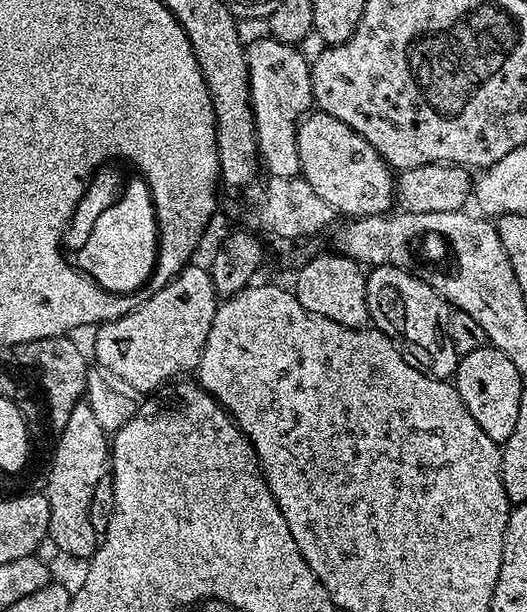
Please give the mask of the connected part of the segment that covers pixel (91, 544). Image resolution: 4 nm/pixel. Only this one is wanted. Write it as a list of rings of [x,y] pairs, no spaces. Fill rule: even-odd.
[[[82,401],[78,405],[74,405],[74,413],[70,413],[70,421],[66,421],[64,426],[64,432],[59,438],[55,440],[56,452],[52,455],[52,468],[48,471],[48,488],[46,488],[46,494],[48,496],[48,504],[50,505],[50,521],[48,522],[48,537],[52,538],[55,544],[58,545],[61,556],[67,557],[69,555],[72,559],[81,559],[81,561],[87,561],[91,559],[93,553],[98,546],[98,532],[94,529],[94,525],[90,525],[90,497],[94,497],[94,489],[98,485],[98,481],[102,481],[102,477],[106,474],[106,468],[110,463],[110,439],[107,434],[104,433],[102,426],[98,423],[97,418],[93,416],[93,410],[86,401]]]

